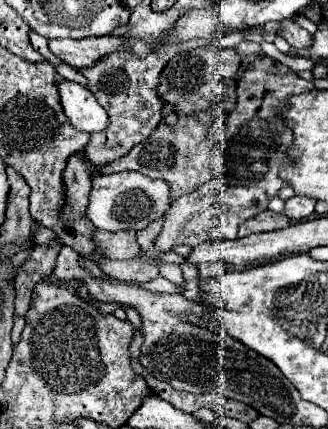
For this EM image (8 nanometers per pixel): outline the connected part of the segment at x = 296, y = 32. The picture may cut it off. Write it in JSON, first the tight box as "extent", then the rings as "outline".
{"extent":[278,20,312,48],"outline":[[[292,20],[280,22],[278,34],[280,34],[290,46],[294,46],[294,48],[308,48],[308,42],[312,42],[312,36],[310,36],[304,28],[300,28],[298,24],[294,24]]]}

